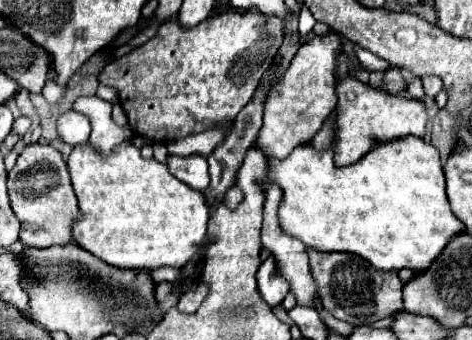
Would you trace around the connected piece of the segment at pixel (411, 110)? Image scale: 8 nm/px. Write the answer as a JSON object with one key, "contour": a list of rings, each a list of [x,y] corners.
{"contour":[[[343,79],[337,83],[339,105],[337,105],[337,121],[335,121],[335,163],[337,165],[351,165],[363,153],[371,149],[371,143],[377,141],[391,141],[405,135],[423,137],[427,131],[427,111],[425,103],[417,99],[409,99],[405,95],[389,95],[377,91],[359,79]]]}

